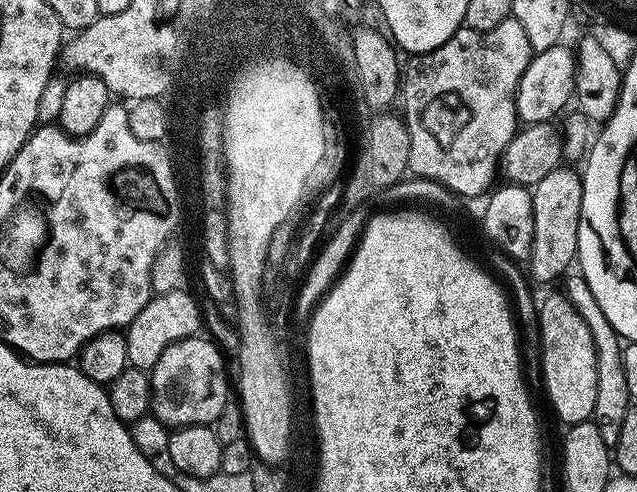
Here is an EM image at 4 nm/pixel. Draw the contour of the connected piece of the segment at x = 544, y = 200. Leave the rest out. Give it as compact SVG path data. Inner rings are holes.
M560 165L541 178L531 191L533 201L533 245L531 246L530 278L551 283L567 266L576 262L579 253L579 218L583 200L583 176L571 165Z

